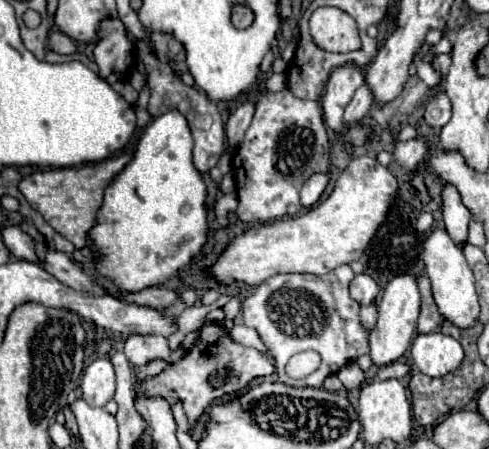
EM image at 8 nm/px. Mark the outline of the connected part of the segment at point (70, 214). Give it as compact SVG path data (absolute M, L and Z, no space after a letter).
M121 154L95 164L71 166L71 168L49 168L43 172L39 170L25 176L19 182L19 190L27 198L27 202L43 214L45 222L55 232L59 232L63 238L73 242L75 248L83 248L87 244L87 232L95 224L95 212L101 206L103 190L109 186L113 176L125 168L129 160L131 160L129 154Z

